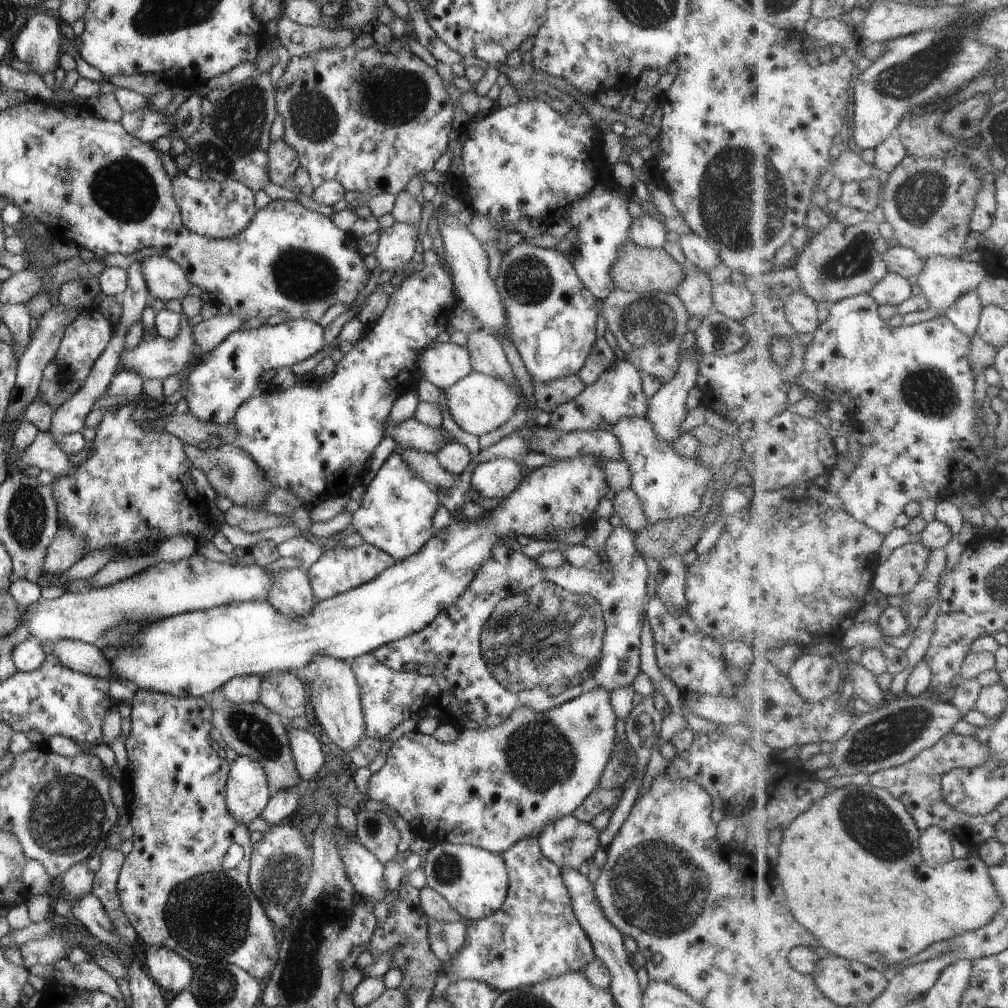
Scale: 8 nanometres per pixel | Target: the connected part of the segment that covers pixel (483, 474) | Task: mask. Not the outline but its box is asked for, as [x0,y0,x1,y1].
[470,459,521,499]

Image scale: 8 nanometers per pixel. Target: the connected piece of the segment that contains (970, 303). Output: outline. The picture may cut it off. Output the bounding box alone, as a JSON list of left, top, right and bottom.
[943,288,984,338]

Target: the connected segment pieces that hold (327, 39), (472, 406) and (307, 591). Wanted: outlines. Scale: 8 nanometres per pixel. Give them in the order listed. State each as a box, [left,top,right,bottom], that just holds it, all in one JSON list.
[[276,15,355,58],[444,371,521,435],[266,568,317,617]]

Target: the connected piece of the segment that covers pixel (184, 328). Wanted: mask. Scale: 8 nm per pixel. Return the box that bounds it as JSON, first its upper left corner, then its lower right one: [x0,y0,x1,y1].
[120,312,196,380]

